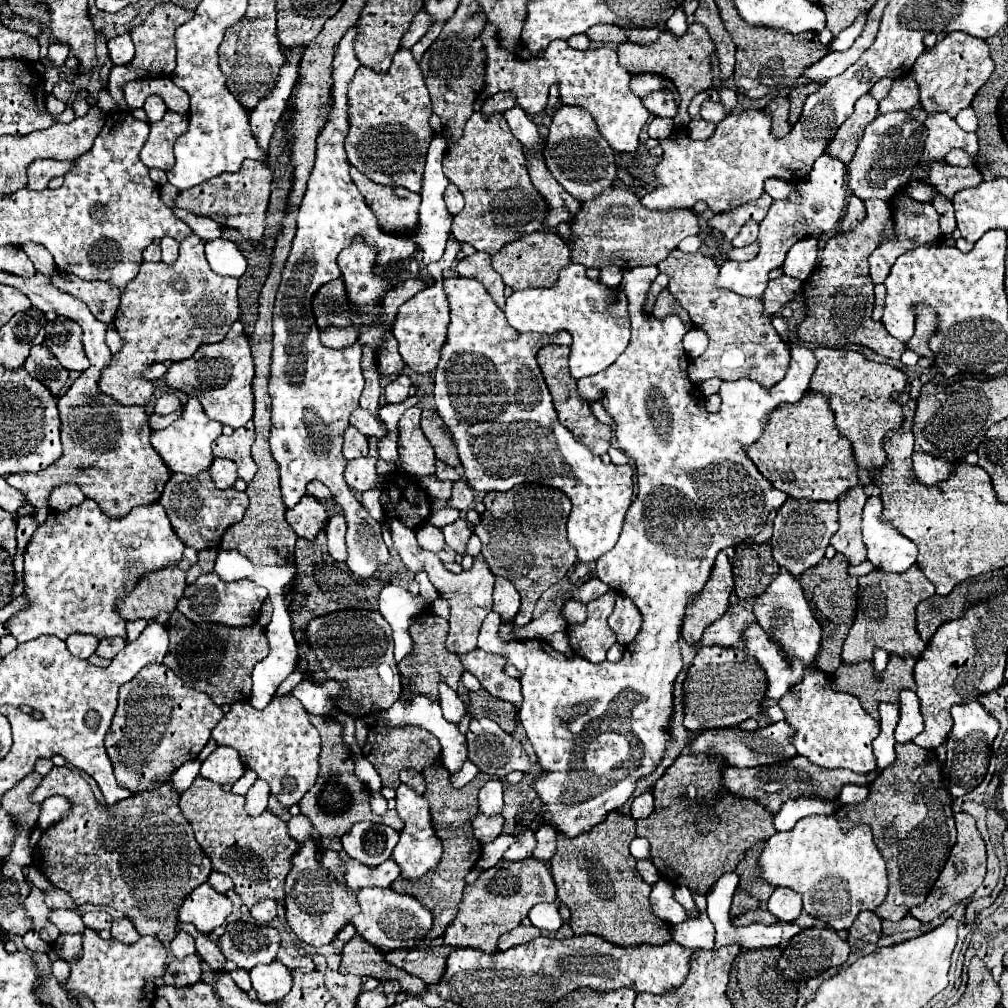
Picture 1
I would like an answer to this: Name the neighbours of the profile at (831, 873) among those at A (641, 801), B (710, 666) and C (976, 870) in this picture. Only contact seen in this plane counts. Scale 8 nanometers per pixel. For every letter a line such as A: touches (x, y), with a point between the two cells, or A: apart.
A: apart
B: apart
C: apart

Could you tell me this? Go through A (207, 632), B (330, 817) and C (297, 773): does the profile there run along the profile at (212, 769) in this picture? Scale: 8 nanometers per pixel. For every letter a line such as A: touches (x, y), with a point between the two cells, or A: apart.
A: apart
B: apart
C: touches (236, 751)

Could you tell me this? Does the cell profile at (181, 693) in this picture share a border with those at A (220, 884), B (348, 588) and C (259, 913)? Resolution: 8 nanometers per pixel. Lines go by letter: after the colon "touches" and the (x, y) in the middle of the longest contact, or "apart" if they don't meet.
A: apart
B: apart
C: apart

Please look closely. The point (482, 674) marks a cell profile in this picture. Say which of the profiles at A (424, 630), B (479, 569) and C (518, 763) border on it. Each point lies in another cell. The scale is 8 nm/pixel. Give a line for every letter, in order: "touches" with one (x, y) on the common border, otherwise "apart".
A: touches (461, 663)
B: touches (468, 652)
C: apart

